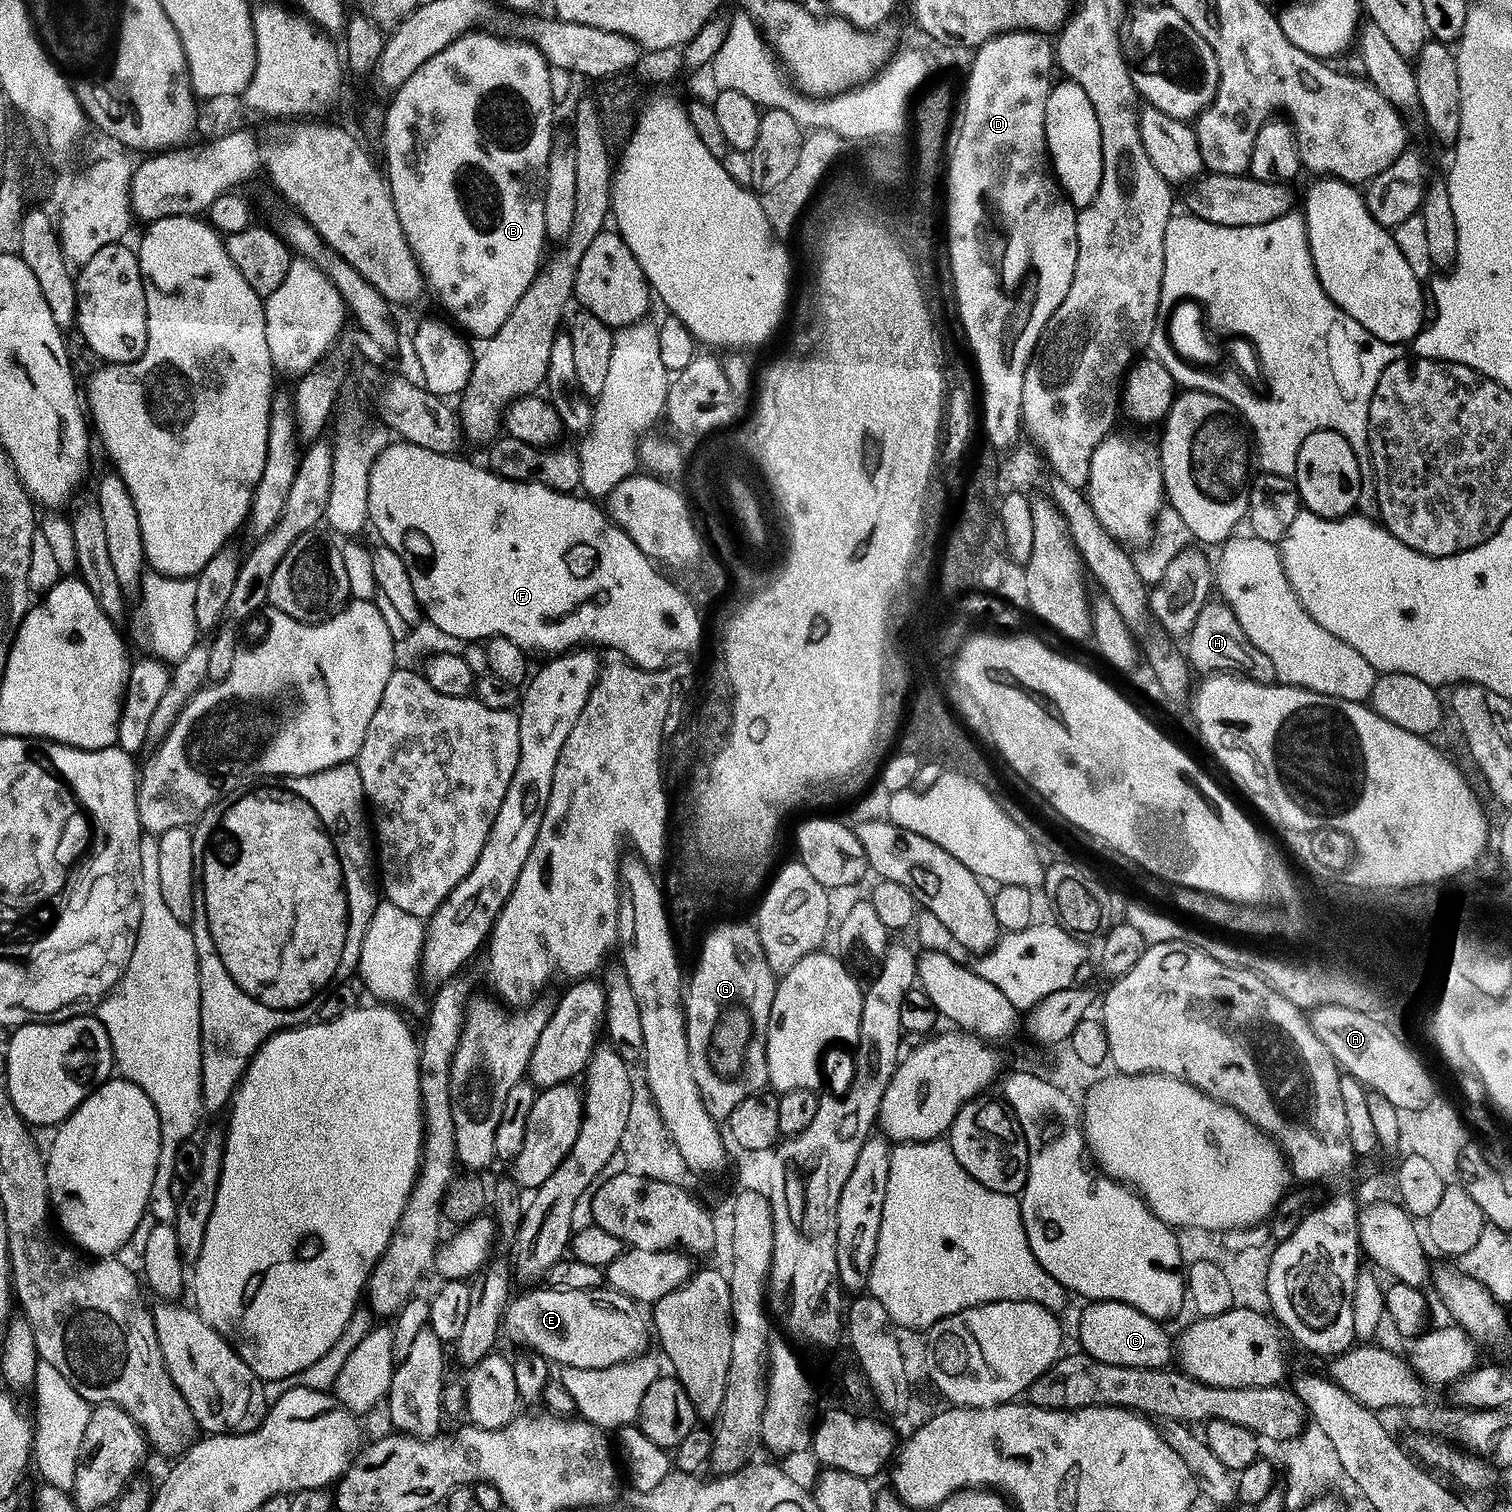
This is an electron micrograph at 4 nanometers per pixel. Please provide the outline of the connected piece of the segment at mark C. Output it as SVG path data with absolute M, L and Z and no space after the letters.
M1093 1300L1083 1305L1084 1313L1080 1316L1079 1347L1088 1356L1093 1356L1098 1362L1106 1362L1114 1366L1130 1366L1131 1368L1163 1368L1167 1369L1174 1360L1174 1340L1164 1329L1165 1325L1159 1320L1150 1318L1134 1306L1117 1300Z

